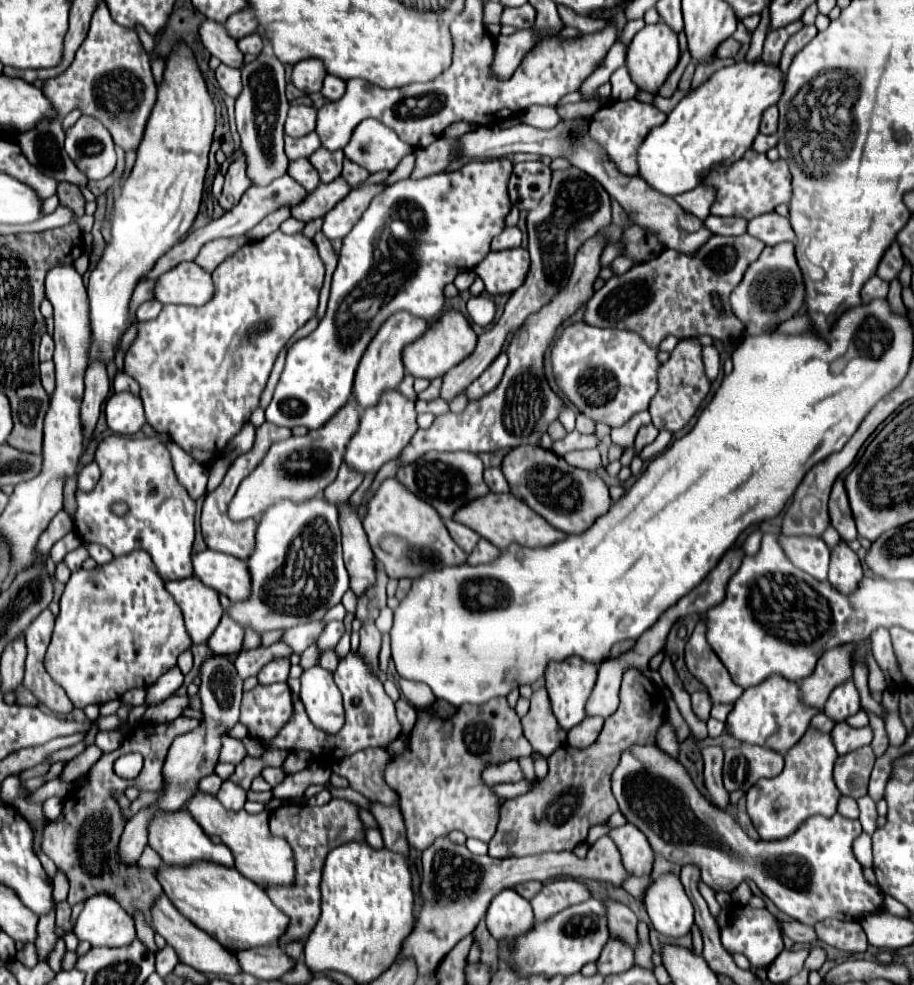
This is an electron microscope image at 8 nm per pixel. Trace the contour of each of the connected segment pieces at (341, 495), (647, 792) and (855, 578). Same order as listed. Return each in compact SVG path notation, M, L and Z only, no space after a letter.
M342 464L340 466L340 472L338 472L338 476L336 476L336 480L324 490L324 500L326 502L330 502L330 504L344 504L350 496L352 496L352 492L360 486L360 482L362 482L362 478L364 476L360 476L360 474L354 474L352 470L348 470L348 466L346 464Z
M630 746L628 750L624 750L618 766L612 772L612 792L620 804L620 812L630 824L646 834L656 854L680 866L684 866L686 862L694 862L702 870L702 880L716 892L724 890L732 894L742 880L750 878L784 914L810 926L824 918L860 922L870 912L884 910L886 894L880 890L878 884L866 880L862 866L852 852L852 842L862 834L860 820L852 820L842 814L834 814L832 818L812 816L790 838L776 842L754 842L742 832L742 828L738 828L728 812L712 806L696 790L684 766L658 746Z
M840 542L832 550L832 562L830 562L830 574L828 582L842 594L854 594L858 584L862 580L862 566L856 556L844 542Z

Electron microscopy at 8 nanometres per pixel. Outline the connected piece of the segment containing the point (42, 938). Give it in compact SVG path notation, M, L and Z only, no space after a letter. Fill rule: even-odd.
M50 910L48 914L42 914L38 920L38 938L36 938L36 946L38 946L38 956L40 960L46 960L48 952L52 950L54 942L58 940L58 936L54 934L54 910Z

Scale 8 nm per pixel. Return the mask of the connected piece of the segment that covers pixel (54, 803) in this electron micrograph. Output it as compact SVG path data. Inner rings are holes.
M48 798L46 804L44 804L44 814L46 814L46 820L56 820L62 812L62 802L60 798Z

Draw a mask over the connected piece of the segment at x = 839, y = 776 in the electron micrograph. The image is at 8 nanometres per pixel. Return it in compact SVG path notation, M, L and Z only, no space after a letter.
M870 746L848 752L836 760L834 766L834 782L840 788L842 796L862 798L868 794L868 780L874 768L874 752Z

